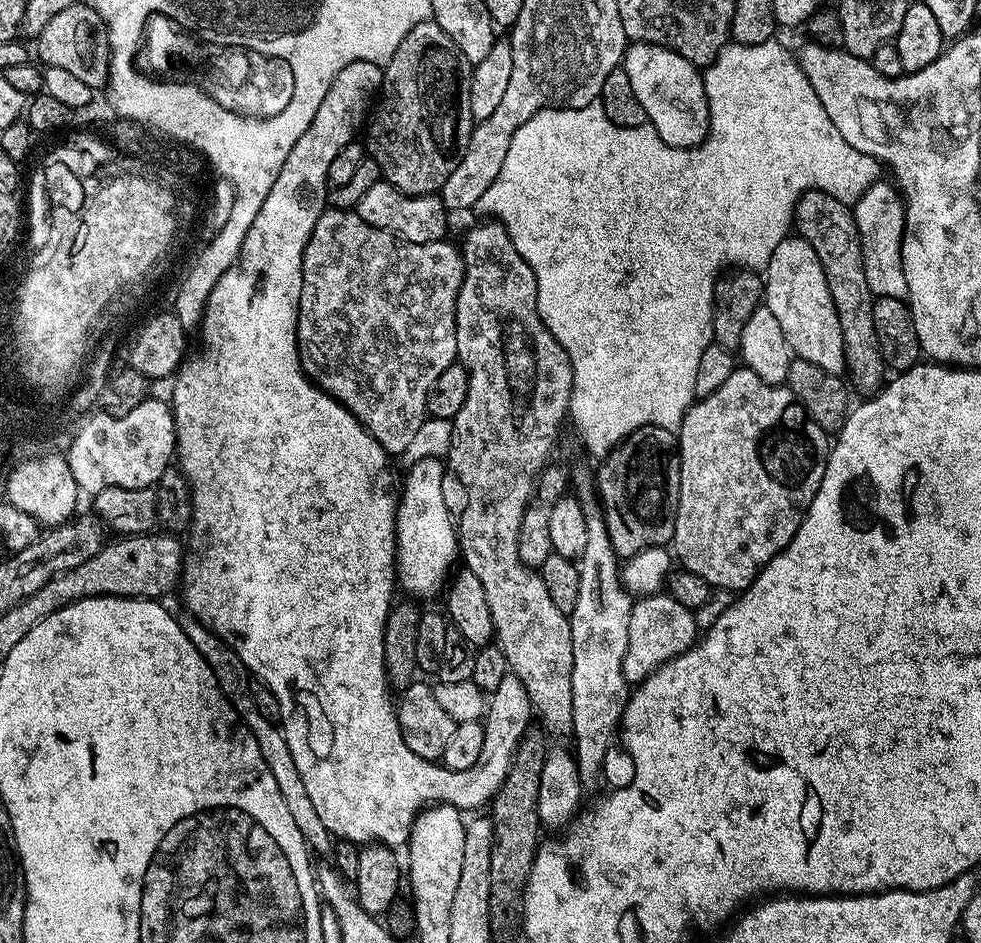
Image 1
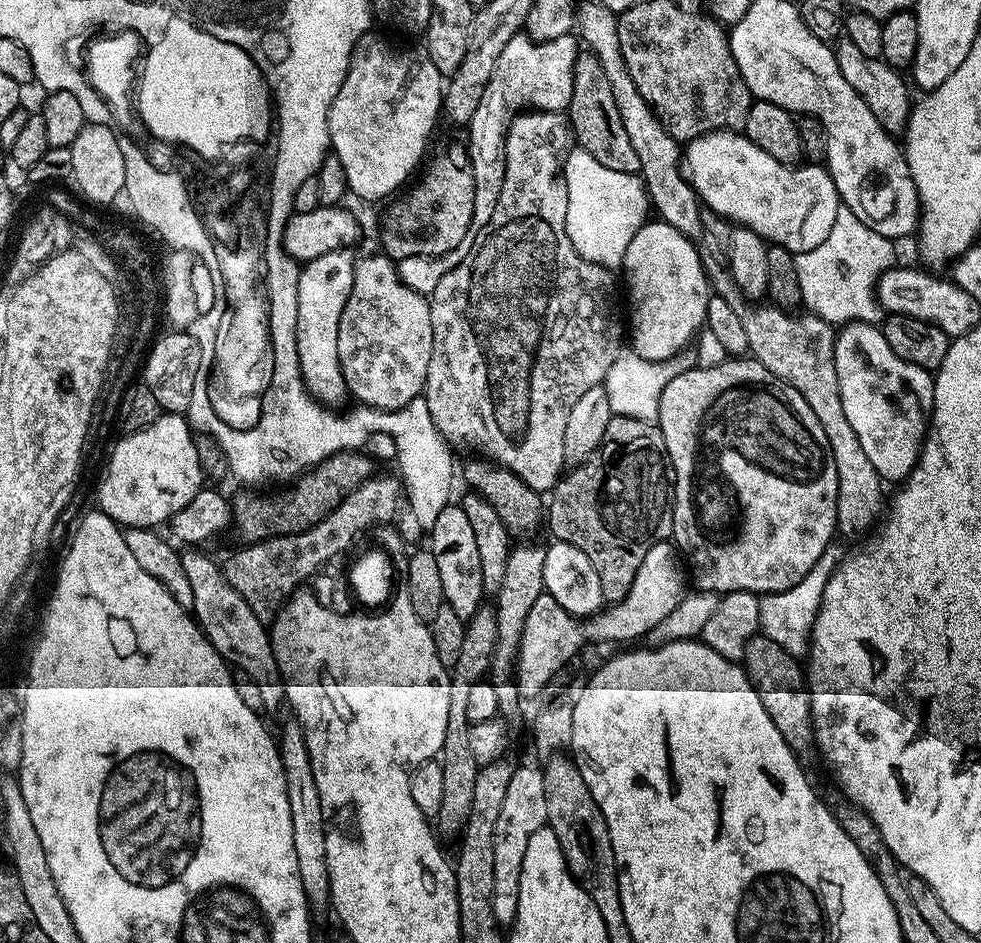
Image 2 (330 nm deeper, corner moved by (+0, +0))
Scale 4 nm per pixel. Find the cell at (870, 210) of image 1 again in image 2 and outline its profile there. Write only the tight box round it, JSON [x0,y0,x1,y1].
[796,207,897,326]

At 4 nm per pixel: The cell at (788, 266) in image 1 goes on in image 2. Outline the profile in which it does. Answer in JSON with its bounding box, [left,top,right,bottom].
[836,322,933,481]

